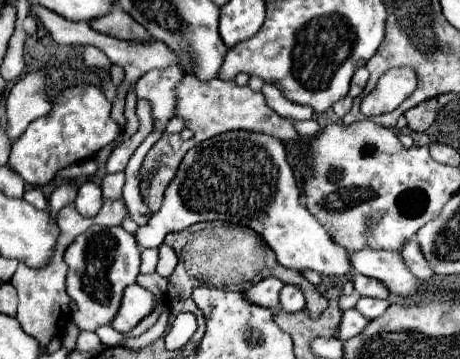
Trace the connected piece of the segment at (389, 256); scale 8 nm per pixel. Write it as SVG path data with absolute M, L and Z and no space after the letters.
M363 247L363 251L353 251L349 259L355 273L377 277L397 295L411 297L421 289L421 281L409 273L397 251L371 251L371 247Z

